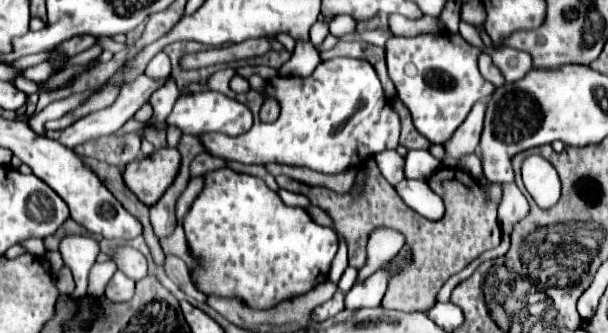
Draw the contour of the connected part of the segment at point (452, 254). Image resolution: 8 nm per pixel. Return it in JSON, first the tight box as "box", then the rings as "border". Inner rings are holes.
{"box":[275,158,502,312],"border":[[[369,158],[369,162],[365,162],[365,168],[367,168],[367,184],[365,184],[365,192],[359,198],[353,198],[349,192],[347,194],[335,194],[335,192],[331,192],[327,188],[305,186],[301,182],[295,182],[295,180],[285,178],[285,176],[275,178],[275,180],[277,180],[279,188],[285,188],[289,192],[305,194],[311,204],[323,208],[333,218],[333,224],[335,224],[337,232],[345,236],[347,246],[349,246],[349,260],[363,260],[363,266],[367,262],[367,240],[369,240],[369,236],[371,236],[373,230],[377,230],[377,228],[393,228],[393,230],[401,232],[405,236],[405,246],[409,246],[409,250],[411,250],[411,258],[409,258],[409,262],[405,262],[405,266],[393,270],[393,276],[391,276],[389,286],[387,286],[387,294],[383,298],[383,308],[401,310],[401,312],[427,312],[427,310],[431,310],[435,306],[437,292],[449,280],[449,276],[461,272],[465,266],[469,266],[483,252],[499,246],[502,230],[497,220],[497,209],[499,208],[499,202],[501,202],[501,186],[499,184],[489,184],[485,188],[473,176],[469,176],[467,172],[463,172],[459,168],[439,168],[429,178],[429,184],[431,184],[433,192],[437,192],[443,198],[445,208],[447,208],[447,214],[439,222],[431,222],[431,220],[423,218],[423,216],[419,216],[417,212],[413,212],[399,198],[399,194],[395,192],[395,188],[389,186],[389,182],[385,182],[385,178],[381,176],[381,172],[377,170],[377,164],[373,162],[373,158]]]}

